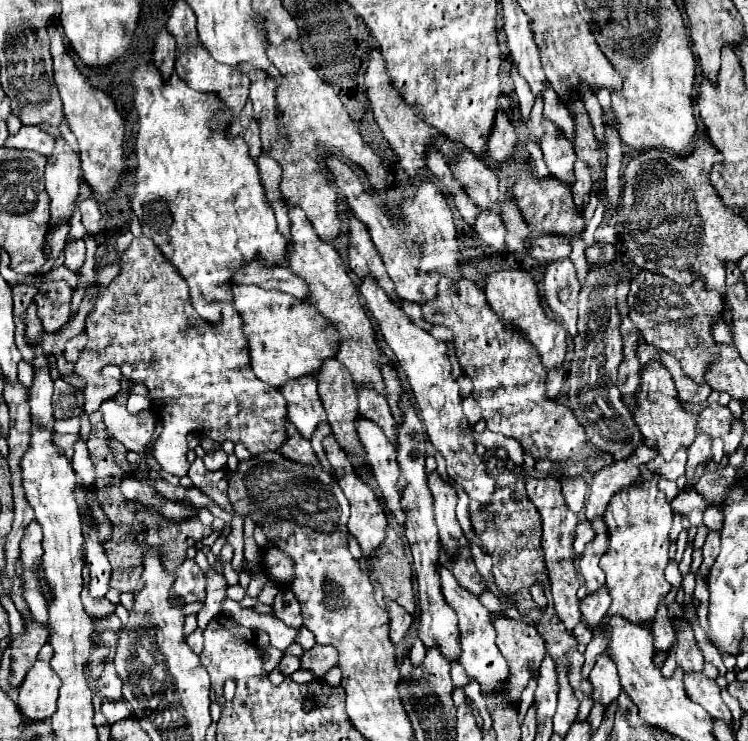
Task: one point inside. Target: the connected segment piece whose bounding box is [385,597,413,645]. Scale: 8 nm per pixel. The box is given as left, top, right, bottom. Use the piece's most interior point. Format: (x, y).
(401, 620)

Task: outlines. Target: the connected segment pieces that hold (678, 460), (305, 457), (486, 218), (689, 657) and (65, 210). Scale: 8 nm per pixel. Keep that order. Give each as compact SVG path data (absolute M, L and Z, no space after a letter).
M683 447L681 451L675 451L673 459L671 461L665 461L661 463L659 467L659 473L665 477L665 479L677 479L685 473L685 463L687 463L687 447Z
M289 419L285 421L285 427L287 427L287 439L285 439L285 443L283 443L283 447L279 451L287 459L315 465L317 457L315 457L315 451L311 447L311 443L307 439L303 439L303 435L299 435L299 431L295 431L295 425Z
M481 211L475 219L473 231L493 251L497 251L497 253L505 251L505 227L501 223L501 217L495 211Z
M685 617L669 619L675 641L667 651L667 659L663 663L663 675L671 675L675 667L683 671L703 671L703 653L693 635L693 627Z
M57 137L55 151L47 157L45 165L45 187L51 197L51 225L59 223L61 219L71 219L73 215L73 201L79 197L79 157L63 137Z

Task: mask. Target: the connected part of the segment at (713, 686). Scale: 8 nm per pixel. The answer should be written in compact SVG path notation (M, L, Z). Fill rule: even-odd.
M695 673L695 675L685 675L683 683L685 683L685 691L687 691L687 695L689 695L691 701L699 703L715 719L731 721L731 711L721 701L719 685L713 679L705 677L703 673Z

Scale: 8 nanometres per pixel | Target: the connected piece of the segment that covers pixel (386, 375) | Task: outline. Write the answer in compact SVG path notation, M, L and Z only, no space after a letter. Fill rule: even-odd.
M379 365L383 371L383 383L385 383L385 397L389 407L397 407L399 405L399 395L401 395L401 383L395 375L395 371L391 369L391 365Z

